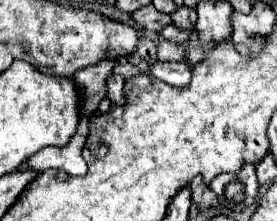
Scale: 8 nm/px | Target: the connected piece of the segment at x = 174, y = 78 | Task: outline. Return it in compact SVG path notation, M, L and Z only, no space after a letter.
M156 62L150 68L150 76L160 78L170 86L186 88L190 84L190 78L192 78L192 68L184 62L172 62L172 64L170 62Z

